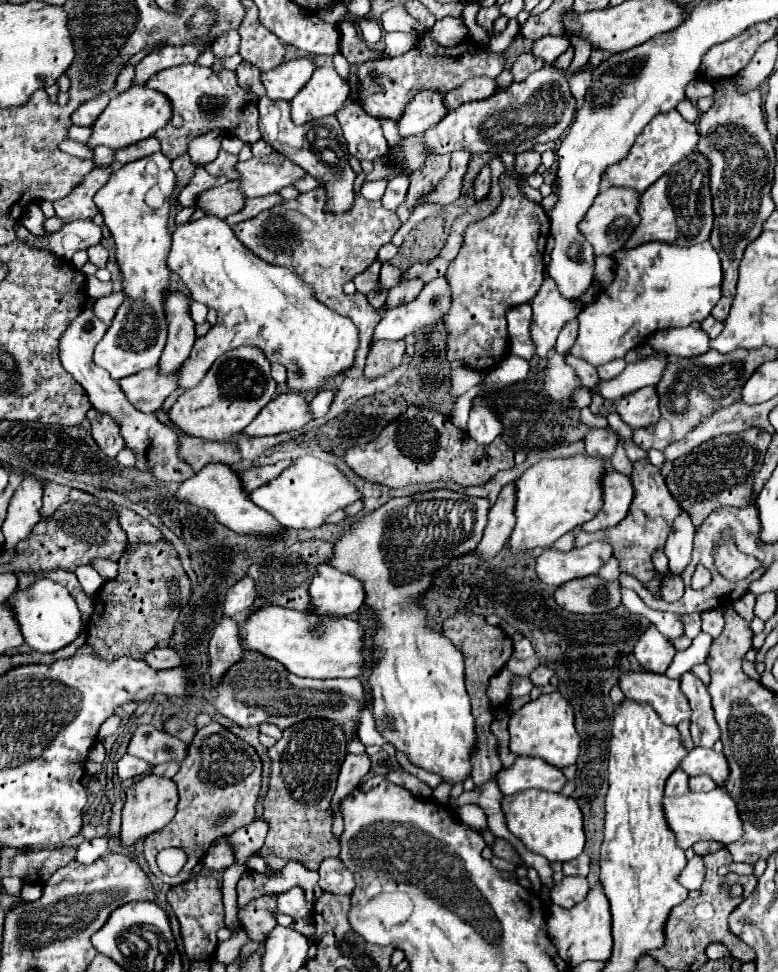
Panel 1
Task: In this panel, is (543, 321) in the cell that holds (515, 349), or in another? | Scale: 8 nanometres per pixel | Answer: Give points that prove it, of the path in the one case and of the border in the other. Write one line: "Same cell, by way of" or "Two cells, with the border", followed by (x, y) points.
Two cells, with the border (529, 303), (533, 311), (531, 336), (532, 341), (536, 346), (536, 359)

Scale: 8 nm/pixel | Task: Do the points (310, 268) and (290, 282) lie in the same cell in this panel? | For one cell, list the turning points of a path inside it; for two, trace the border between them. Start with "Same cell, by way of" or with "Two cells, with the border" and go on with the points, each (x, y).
Two cells, with the border (247, 249), (270, 265), (287, 267), (294, 271), (294, 273), (297, 273), (305, 282), (312, 285), (316, 297), (324, 305), (340, 314)

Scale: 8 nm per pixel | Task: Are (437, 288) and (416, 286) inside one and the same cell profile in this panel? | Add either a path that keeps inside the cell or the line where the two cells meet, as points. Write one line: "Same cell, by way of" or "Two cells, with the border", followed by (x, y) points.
Two cells, with the border (381, 314), (384, 314), (385, 310), (393, 309), (394, 307), (399, 307), (400, 305), (412, 302), (422, 292), (422, 289), (425, 286)

